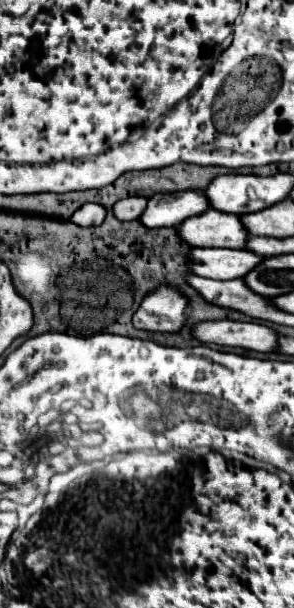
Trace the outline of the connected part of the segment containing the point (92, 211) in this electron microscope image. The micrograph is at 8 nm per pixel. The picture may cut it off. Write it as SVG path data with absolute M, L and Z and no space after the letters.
M87 202L71 216L71 220L77 222L79 226L97 226L105 220L105 216L107 216L105 206L95 204L95 202Z

